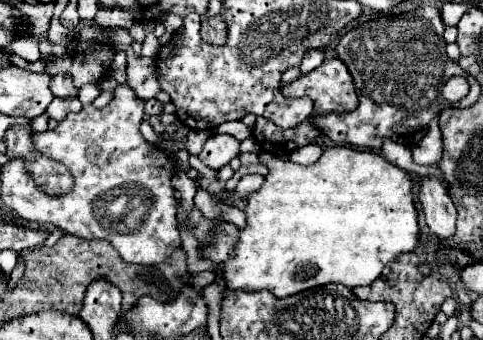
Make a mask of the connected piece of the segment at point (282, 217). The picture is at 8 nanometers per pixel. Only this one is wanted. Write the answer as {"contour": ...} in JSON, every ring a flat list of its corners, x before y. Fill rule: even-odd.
{"contour":[[335,145,331,149,325,149,323,155,319,157,319,161,315,161,313,165,301,167,295,165,287,159,281,159,279,155,271,155,267,151,261,150,258,154,260,162,269,169,269,175,265,177,265,183,259,191,251,193,249,197,249,205,245,209,247,213,247,227,241,229,239,235,239,245,235,247,235,257,231,257,231,261,223,263,223,273,225,273,225,281,227,287,231,289,243,289,243,291,261,291,267,289,271,291,275,297,289,297,293,293,311,289,311,287,319,287,319,285,327,285,327,283,343,283,345,287,359,287,359,285,369,285,373,283,385,265,389,265,393,259,397,259,401,253,411,253,419,247,419,223,417,223,417,207,415,207,415,193,413,193,413,181,409,177,409,173,389,161,385,161,379,153,375,151,359,151,347,145]]}

